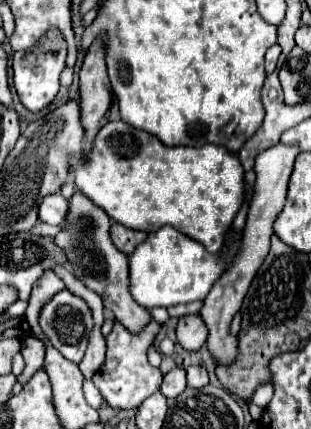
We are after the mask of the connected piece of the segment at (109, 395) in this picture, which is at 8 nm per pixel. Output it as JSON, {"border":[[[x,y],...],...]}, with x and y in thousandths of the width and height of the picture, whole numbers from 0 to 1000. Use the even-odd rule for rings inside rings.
{"border":[[[367,746],[367,765],[341,783],[341,811],[347,811],[341,816],[341,844],[328,848],[328,858],[296,881],[302,895],[315,900],[315,909],[328,914],[328,928],[360,951],[399,951],[399,956],[444,951],[489,914],[502,914],[514,904],[521,867],[508,858],[489,858],[476,834],[469,834],[476,811],[489,807],[508,769],[514,769],[514,755],[489,746],[450,779],[418,779],[386,751]]]}

